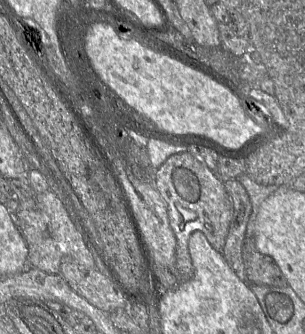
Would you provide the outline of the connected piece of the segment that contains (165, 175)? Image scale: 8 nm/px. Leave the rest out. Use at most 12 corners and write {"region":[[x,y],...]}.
{"region":[[189,151],[169,156],[155,185],[176,237],[173,274],[195,274],[202,231],[222,252],[233,204],[216,171]]}

